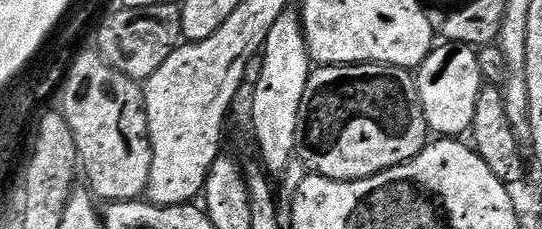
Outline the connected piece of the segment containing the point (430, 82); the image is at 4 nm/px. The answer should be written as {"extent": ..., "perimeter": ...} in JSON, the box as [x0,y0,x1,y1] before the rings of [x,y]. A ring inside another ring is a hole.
{"extent":[417,44,484,136],"perimeter":[[[458,44],[436,45],[417,70],[417,85],[427,129],[435,136],[463,136],[473,124],[477,96],[484,86],[478,53]]]}

